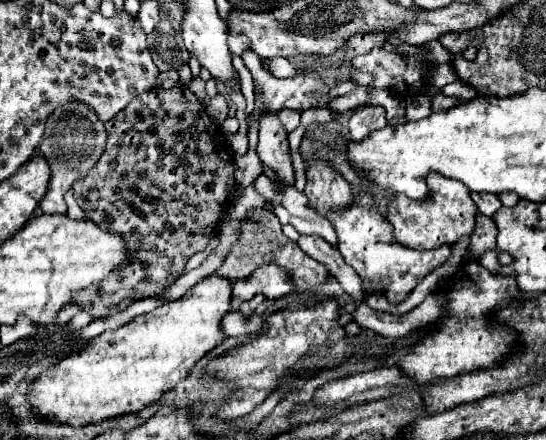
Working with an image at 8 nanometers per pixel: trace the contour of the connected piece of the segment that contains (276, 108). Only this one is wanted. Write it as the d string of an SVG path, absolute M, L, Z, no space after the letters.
M251 50L244 51L241 57L244 60L244 64L248 66L248 70L252 72L252 76L254 76L254 92L256 92L254 112L246 118L248 126L250 126L250 122L258 124L260 116L264 116L264 112L278 114L284 108L290 108L290 110L308 110L308 108L314 108L314 106L326 106L328 98L346 95L357 88L357 85L349 79L341 83L341 86L326 86L316 74L300 74L296 78L276 78L276 76L270 76L268 72L264 72L260 68L260 58Z

